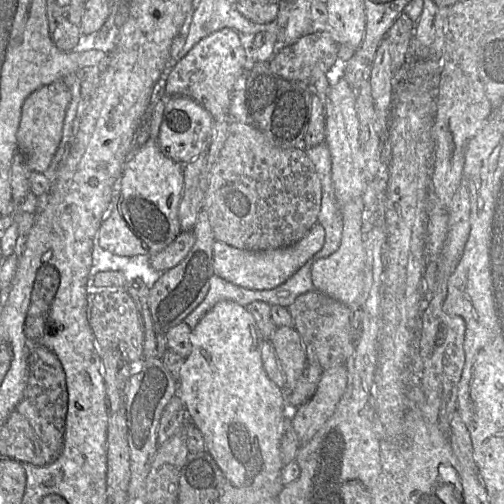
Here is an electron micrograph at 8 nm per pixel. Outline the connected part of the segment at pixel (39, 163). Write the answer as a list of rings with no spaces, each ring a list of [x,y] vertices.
[[[63,80],[42,86],[25,99],[16,138],[18,150],[24,154],[31,171],[43,173],[48,170],[62,139],[63,122],[70,101],[71,92]]]

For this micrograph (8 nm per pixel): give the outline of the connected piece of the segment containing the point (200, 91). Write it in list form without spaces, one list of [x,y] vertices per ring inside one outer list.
[[[222,28],[201,39],[177,62],[166,79],[165,95],[192,98],[209,111],[214,121],[228,118],[235,84],[246,71],[246,54],[239,34]]]

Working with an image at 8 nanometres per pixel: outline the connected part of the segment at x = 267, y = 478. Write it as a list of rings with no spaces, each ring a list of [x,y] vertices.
[[[222,300],[217,302],[211,310],[209,310],[192,329],[190,335],[191,351],[184,359],[179,371],[178,392],[177,395],[182,400],[186,409],[186,418],[196,426],[201,432],[208,451],[218,466],[221,468],[227,479],[236,487],[261,487],[265,483],[270,483],[276,479],[281,480],[281,471],[284,467],[281,458],[281,439],[284,432],[284,424],[288,416],[288,408],[285,407],[286,393],[277,386],[267,375],[261,358],[262,345],[264,339],[259,331],[253,315],[246,307],[231,301]]]

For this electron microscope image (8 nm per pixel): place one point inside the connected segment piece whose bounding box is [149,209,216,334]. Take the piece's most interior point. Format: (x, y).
(178, 291)

